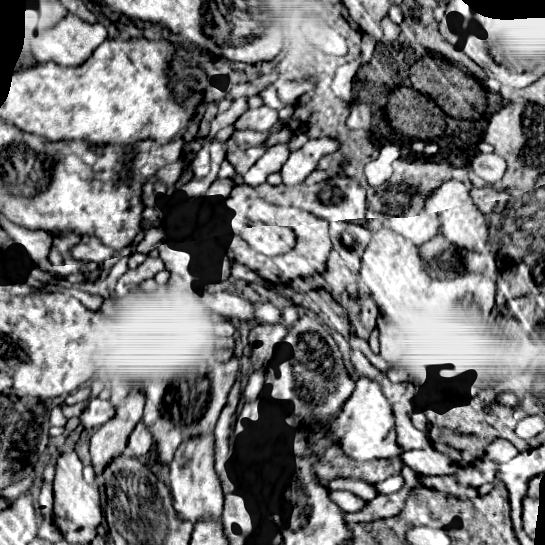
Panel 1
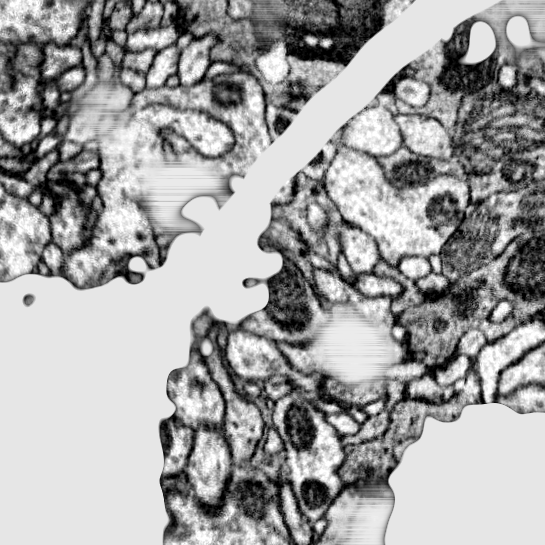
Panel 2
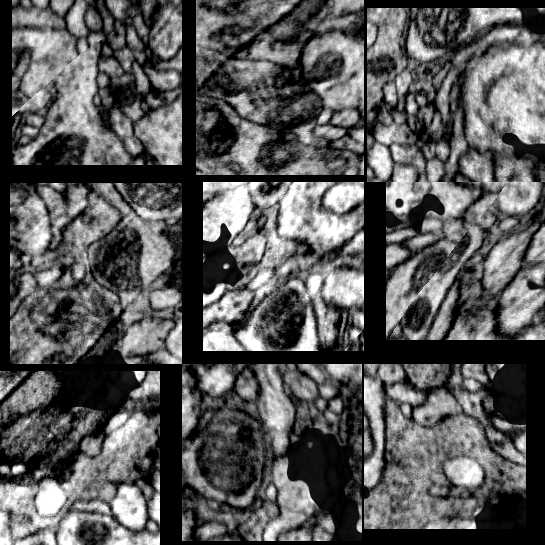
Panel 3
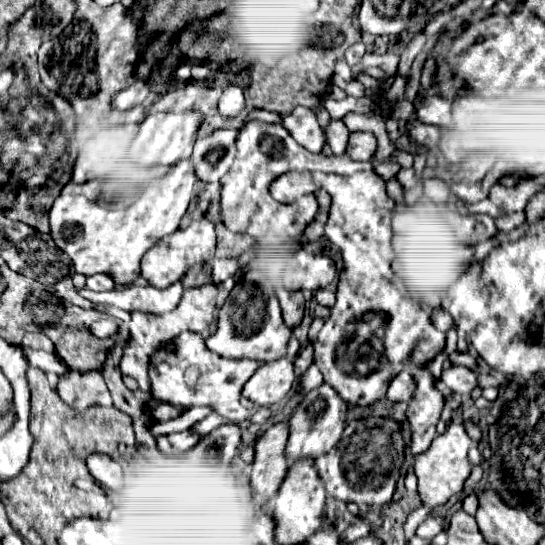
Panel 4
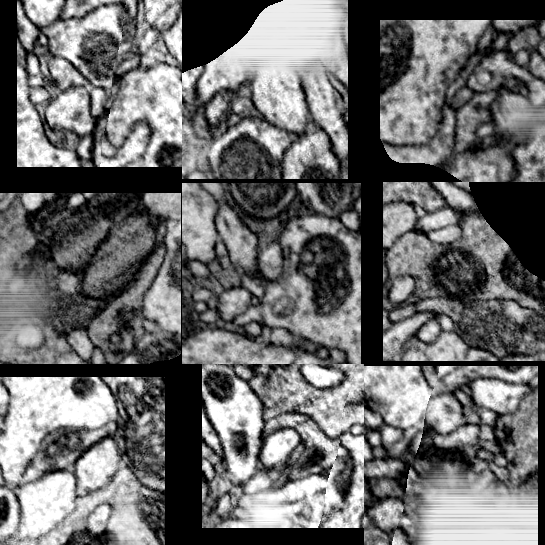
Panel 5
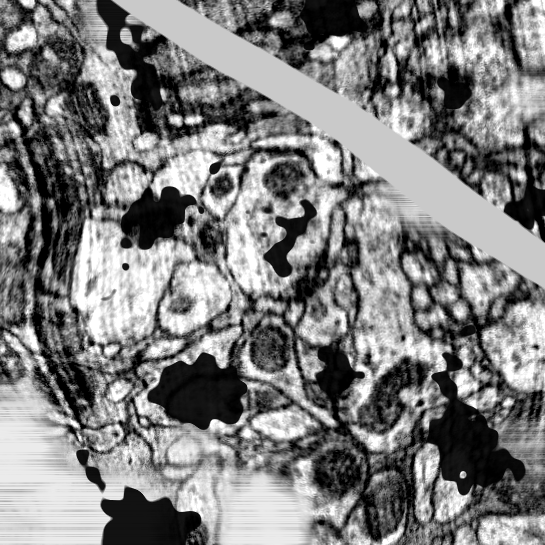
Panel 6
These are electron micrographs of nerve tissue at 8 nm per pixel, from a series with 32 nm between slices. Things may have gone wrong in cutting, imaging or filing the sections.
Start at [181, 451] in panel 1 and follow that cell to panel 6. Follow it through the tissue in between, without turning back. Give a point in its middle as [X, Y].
[332, 483]

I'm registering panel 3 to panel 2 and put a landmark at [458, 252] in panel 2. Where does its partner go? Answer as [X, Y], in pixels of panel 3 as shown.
[297, 108]

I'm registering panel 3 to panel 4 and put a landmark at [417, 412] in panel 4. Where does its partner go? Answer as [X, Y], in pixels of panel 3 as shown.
[269, 416]

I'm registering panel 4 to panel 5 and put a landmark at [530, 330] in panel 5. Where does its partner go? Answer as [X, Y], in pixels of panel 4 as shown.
[10, 242]

